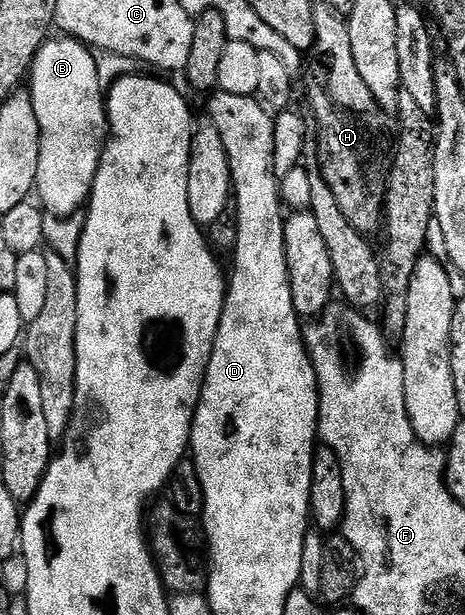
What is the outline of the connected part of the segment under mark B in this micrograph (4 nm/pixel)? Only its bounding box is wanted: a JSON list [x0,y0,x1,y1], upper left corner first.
[30,38,108,216]

